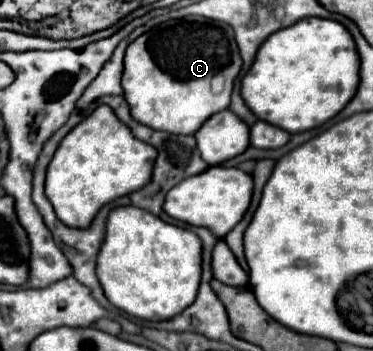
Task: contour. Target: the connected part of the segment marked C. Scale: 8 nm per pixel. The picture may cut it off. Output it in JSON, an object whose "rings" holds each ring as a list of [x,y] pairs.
{"rings":[[[206,18],[168,20],[138,36],[126,48],[122,88],[130,114],[140,124],[174,134],[194,134],[214,112],[230,104],[242,58],[228,24]]]}

